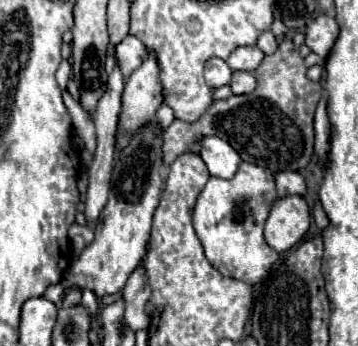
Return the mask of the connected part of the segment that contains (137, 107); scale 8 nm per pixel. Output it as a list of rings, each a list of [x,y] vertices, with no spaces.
[[[147,47],[147,59],[127,79],[123,91],[123,109],[119,117],[119,147],[129,143],[123,131],[137,131],[141,125],[155,117],[157,107],[163,103],[163,85],[159,79],[159,59],[155,51]]]

